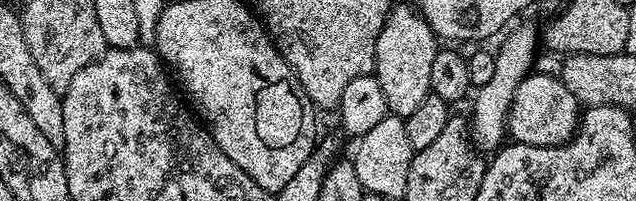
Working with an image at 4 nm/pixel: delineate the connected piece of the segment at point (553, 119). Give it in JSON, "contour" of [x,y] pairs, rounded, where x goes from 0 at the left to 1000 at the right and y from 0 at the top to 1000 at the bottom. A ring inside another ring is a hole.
{"contour":[[[835,363],[824,403],[818,403],[818,423],[805,483],[805,522],[796,587],[796,642],[807,706],[844,731],[879,731],[881,716],[895,711],[903,687],[910,627],[912,517],[906,483],[899,483],[899,463],[893,463],[893,443],[879,378]]]}

